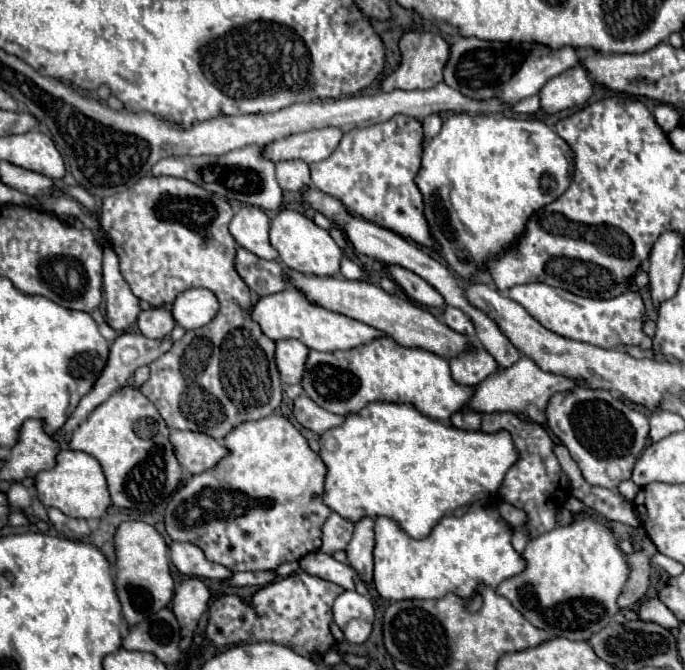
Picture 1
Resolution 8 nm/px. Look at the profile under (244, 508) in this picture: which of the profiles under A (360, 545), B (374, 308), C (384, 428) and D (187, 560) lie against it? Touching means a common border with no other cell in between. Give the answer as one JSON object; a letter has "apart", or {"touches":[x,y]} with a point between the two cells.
{"A":"apart","B":"apart","C":{"touches":[324,483]},"D":{"touches":[205,555]}}

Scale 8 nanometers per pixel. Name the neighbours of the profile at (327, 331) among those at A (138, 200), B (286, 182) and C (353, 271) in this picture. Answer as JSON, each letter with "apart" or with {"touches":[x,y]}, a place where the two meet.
{"A":{"touches":[260,326]},"B":"apart","C":"apart"}

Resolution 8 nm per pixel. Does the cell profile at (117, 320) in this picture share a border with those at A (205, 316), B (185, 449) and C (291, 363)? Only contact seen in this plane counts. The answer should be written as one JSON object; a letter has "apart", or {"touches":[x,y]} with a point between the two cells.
{"A":"apart","B":"apart","C":"apart"}

